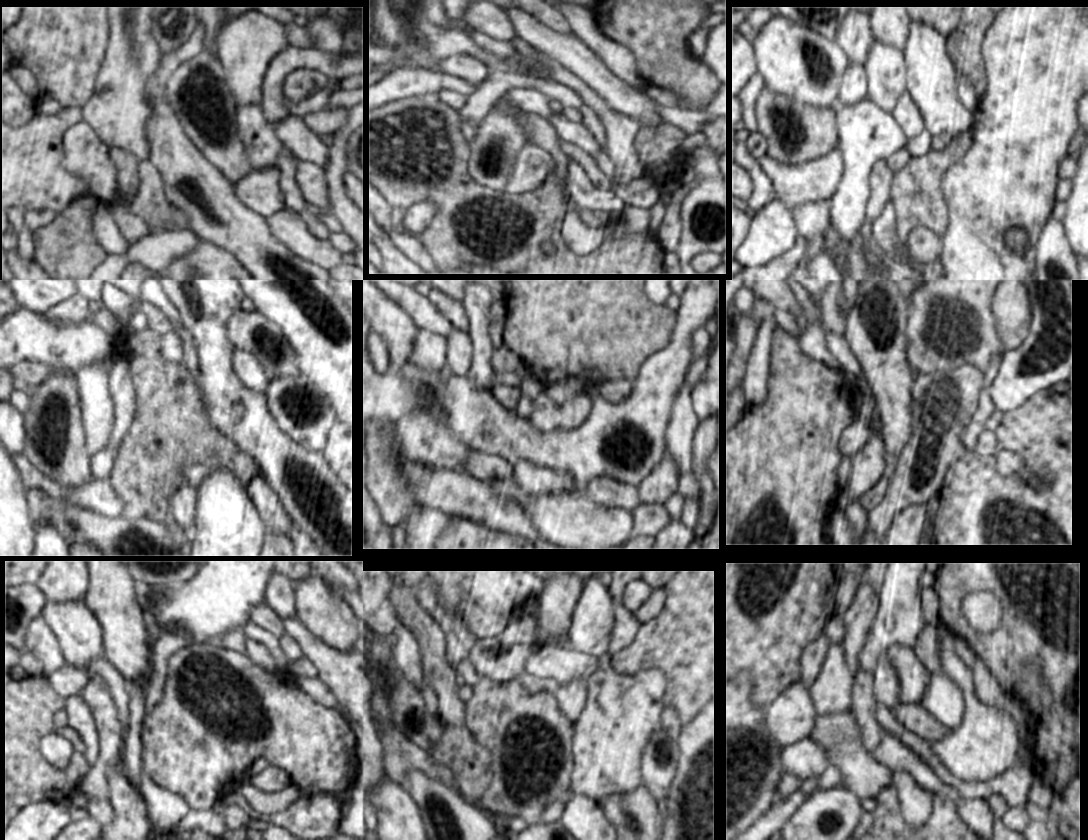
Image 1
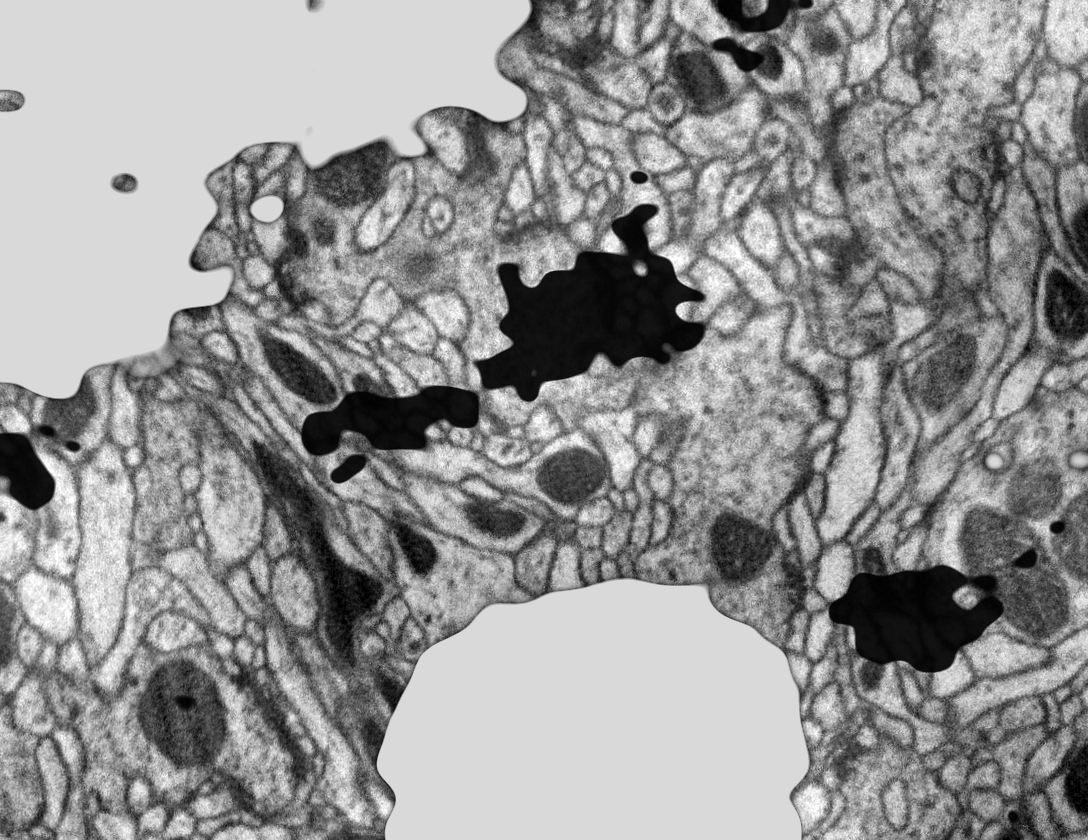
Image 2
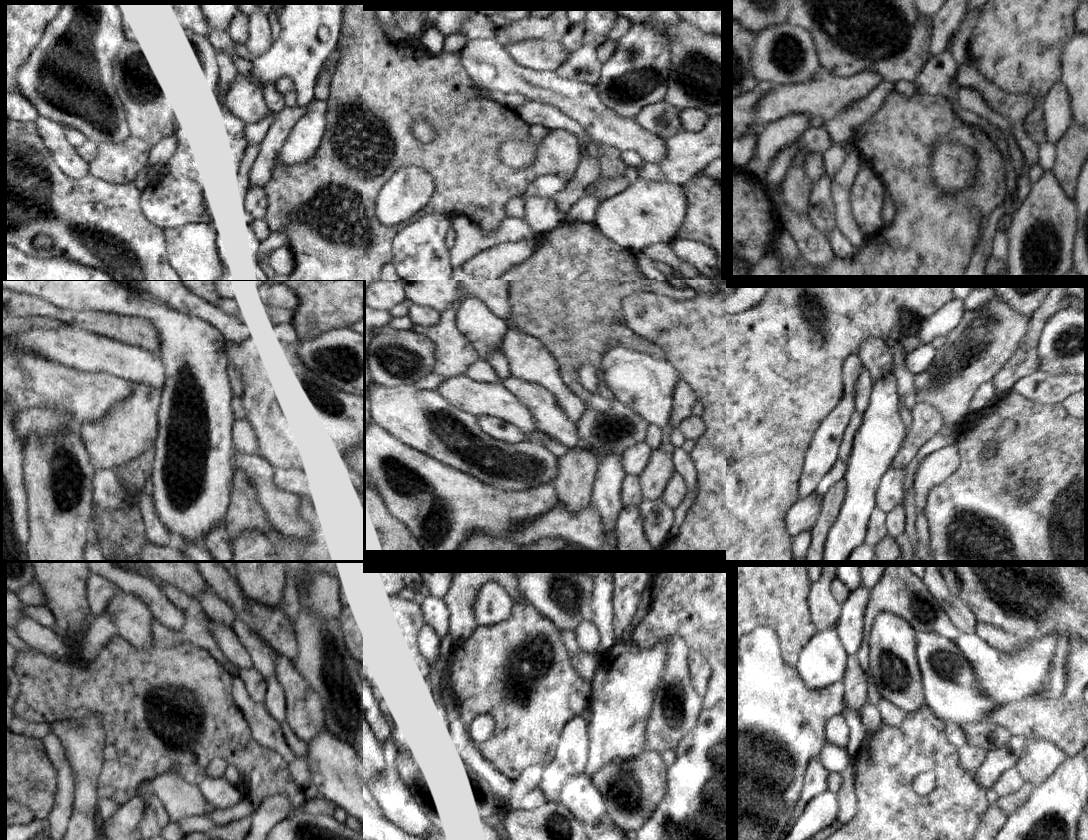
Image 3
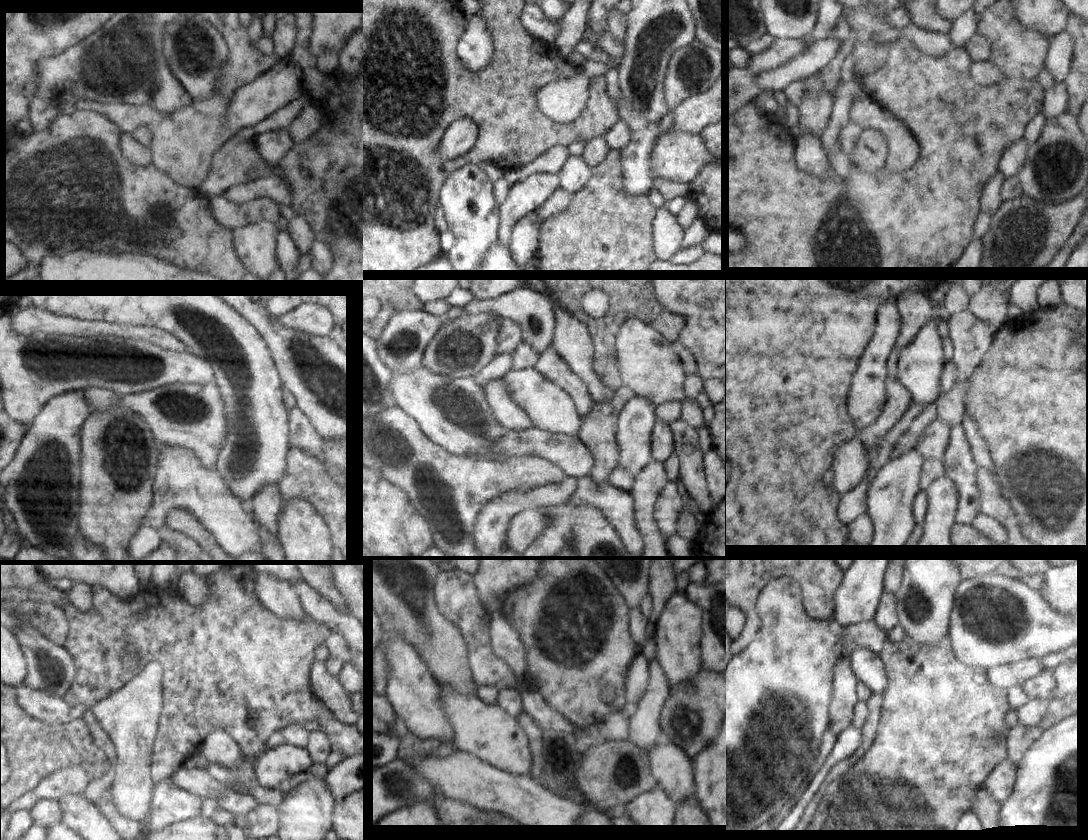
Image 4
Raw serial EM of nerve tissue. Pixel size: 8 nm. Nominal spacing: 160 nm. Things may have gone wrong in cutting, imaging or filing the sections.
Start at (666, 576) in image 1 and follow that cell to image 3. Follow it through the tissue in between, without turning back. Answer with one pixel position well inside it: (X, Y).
(659, 470)

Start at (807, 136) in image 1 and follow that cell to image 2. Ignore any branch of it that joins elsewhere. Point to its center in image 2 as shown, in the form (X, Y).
(708, 78)

